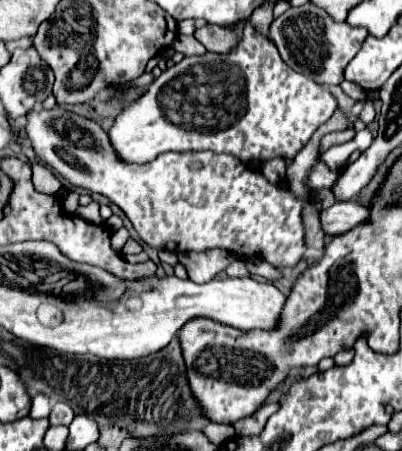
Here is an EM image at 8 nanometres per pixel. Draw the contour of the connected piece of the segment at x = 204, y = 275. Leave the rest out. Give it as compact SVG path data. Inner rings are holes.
M206 250L206 252L180 254L180 264L186 266L190 280L194 280L194 282L210 282L212 274L226 270L226 266L232 260L234 260L232 254L226 254L226 250Z

